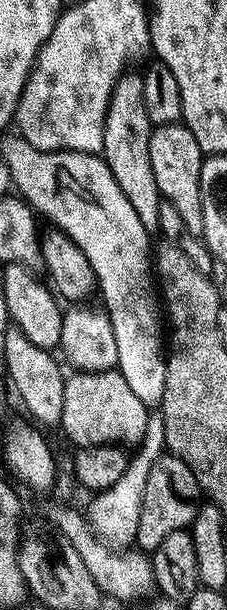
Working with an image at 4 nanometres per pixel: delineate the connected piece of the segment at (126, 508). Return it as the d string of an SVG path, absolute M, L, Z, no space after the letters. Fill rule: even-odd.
M150 413L147 417L147 433L143 433L141 442L136 448L137 452L132 452L127 473L115 481L106 491L98 491L93 497L93 501L87 510L87 518L93 531L100 539L118 548L125 549L136 540L139 529L139 513L143 509L143 489L147 489L147 477L151 474L151 465L160 455L166 454L165 426L163 417L159 413Z

